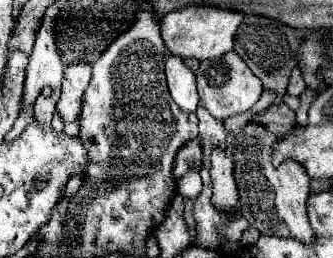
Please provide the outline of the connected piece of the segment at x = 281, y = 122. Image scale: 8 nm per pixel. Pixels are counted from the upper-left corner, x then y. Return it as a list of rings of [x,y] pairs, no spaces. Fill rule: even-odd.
[[[281,104],[281,106],[273,106],[269,110],[265,110],[263,114],[257,116],[261,124],[269,126],[275,134],[283,136],[283,134],[289,134],[293,132],[295,128],[295,112],[287,106],[287,104]]]

